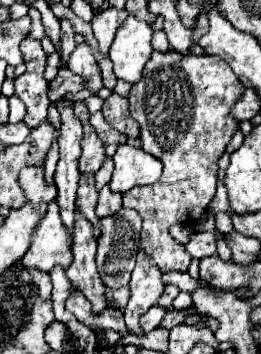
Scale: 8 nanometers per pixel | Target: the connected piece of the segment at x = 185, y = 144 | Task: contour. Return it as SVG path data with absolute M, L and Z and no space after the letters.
M154 52L150 62L144 68L144 76L136 82L130 90L130 114L140 124L140 140L142 150L156 156L164 164L164 172L160 180L152 186L132 188L122 196L126 208L132 208L142 218L142 236L140 236L140 250L144 250L162 272L178 270L186 272L190 266L190 256L186 248L170 236L170 226L178 222L198 222L208 212L208 204L216 194L216 160L224 154L226 144L238 130L238 122L232 116L232 108L236 100L244 94L244 84L236 78L232 68L224 64L218 56L184 56L180 52Z

